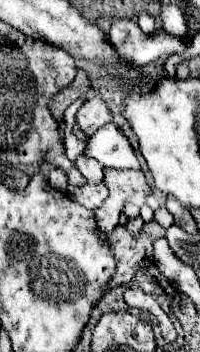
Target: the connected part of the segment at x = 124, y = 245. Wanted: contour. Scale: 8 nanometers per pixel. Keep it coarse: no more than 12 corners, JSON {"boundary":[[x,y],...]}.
{"boundary":[[145,223],[133,237],[123,225],[99,233],[107,241],[119,281],[129,283],[153,263],[153,241],[165,229]]}

